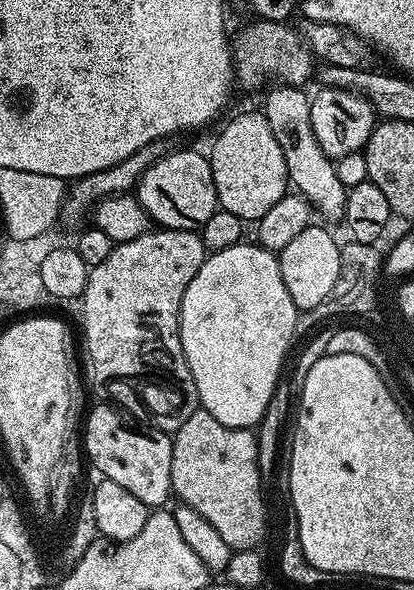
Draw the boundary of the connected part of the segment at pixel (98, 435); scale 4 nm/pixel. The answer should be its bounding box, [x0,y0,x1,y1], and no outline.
[83,407,173,509]

